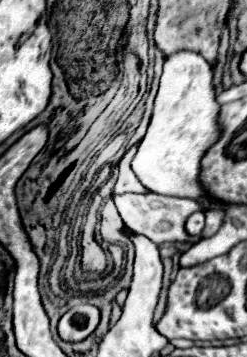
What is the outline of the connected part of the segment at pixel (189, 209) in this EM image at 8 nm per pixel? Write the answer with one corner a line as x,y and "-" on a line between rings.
150,192
149,194
127,193
123,196
113,196
117,210
125,222
125,226
133,232
145,234
149,240
153,240
155,244
163,244
166,242
190,242
197,243
200,237
189,236
185,232
185,220
201,210
201,204
197,204
195,200
189,198
173,198
173,196
165,196

